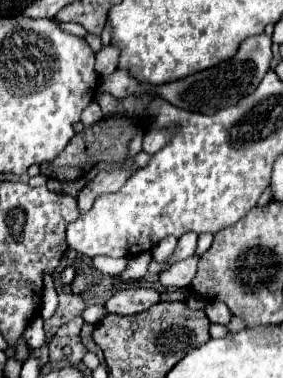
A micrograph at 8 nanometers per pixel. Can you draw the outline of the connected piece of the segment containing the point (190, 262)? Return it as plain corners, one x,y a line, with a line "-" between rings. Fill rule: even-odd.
198,256
180,260
172,268
168,268
168,272
162,272
158,280
160,280
160,284
164,288
172,288
172,290
176,290
176,288
188,288
192,278
196,276
196,266
198,266

